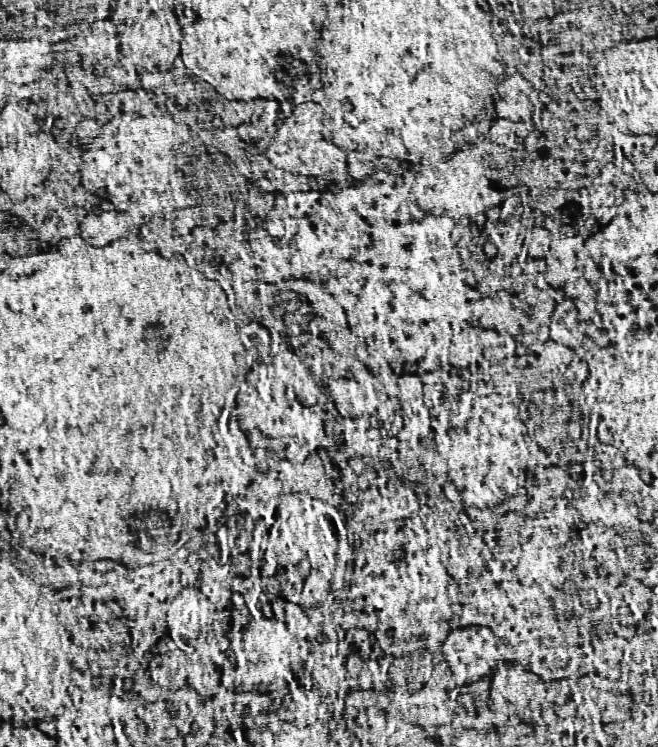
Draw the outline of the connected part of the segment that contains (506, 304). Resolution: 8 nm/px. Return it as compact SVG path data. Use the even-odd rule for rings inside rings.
M526 285L524 291L520 293L520 297L516 295L508 295L504 291L498 291L494 295L482 297L484 303L484 311L482 311L482 319L480 325L482 327L492 327L502 339L504 339L504 349L506 343L506 351L512 357L524 355L536 341L546 341L548 339L548 317L554 309L554 297L548 295L546 289L540 289L536 285Z

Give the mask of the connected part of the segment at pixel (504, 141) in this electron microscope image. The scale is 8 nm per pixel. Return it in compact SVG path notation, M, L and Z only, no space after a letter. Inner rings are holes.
M496 119L496 123L490 127L490 141L498 145L510 145L514 133L512 133L512 123L506 119Z

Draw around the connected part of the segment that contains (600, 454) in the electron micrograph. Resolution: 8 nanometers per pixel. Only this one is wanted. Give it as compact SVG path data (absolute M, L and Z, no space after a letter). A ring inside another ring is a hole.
M598 445L596 447L596 467L604 471L614 471L624 467L628 461L624 453L614 445Z

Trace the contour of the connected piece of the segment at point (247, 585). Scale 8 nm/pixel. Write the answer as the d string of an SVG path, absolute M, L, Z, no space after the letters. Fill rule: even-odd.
M232 577L232 605L242 617L272 617L270 595L264 591L260 577Z

